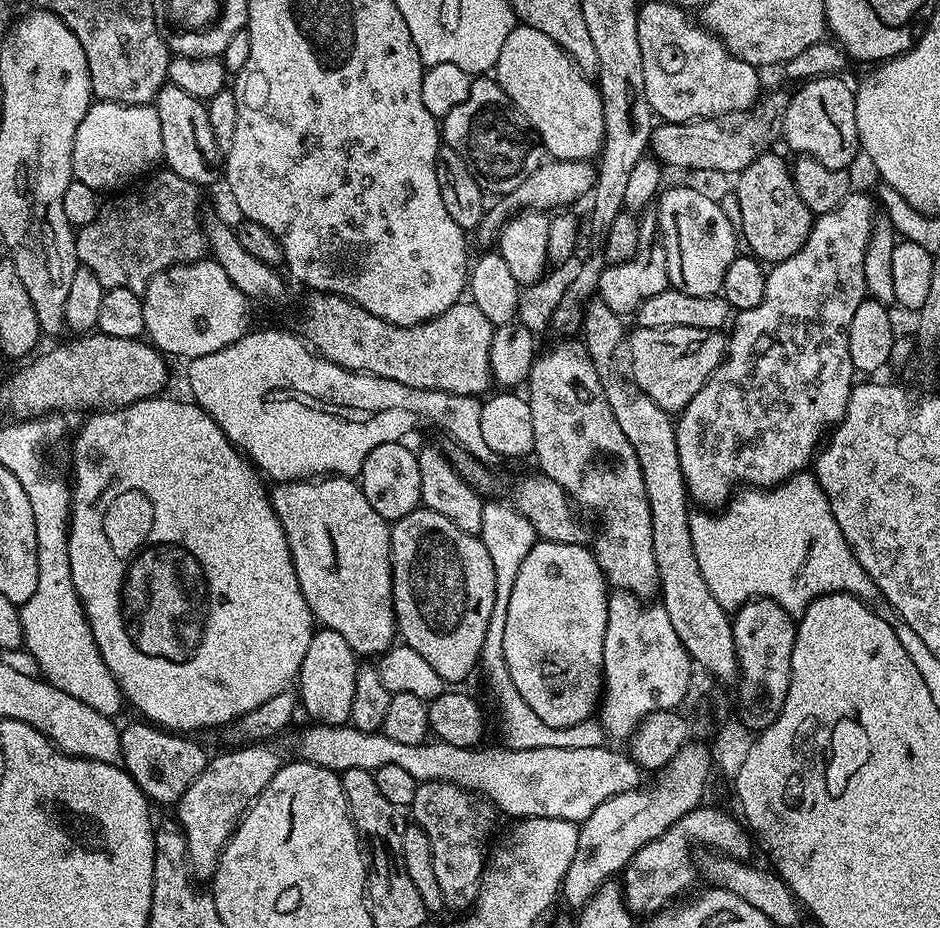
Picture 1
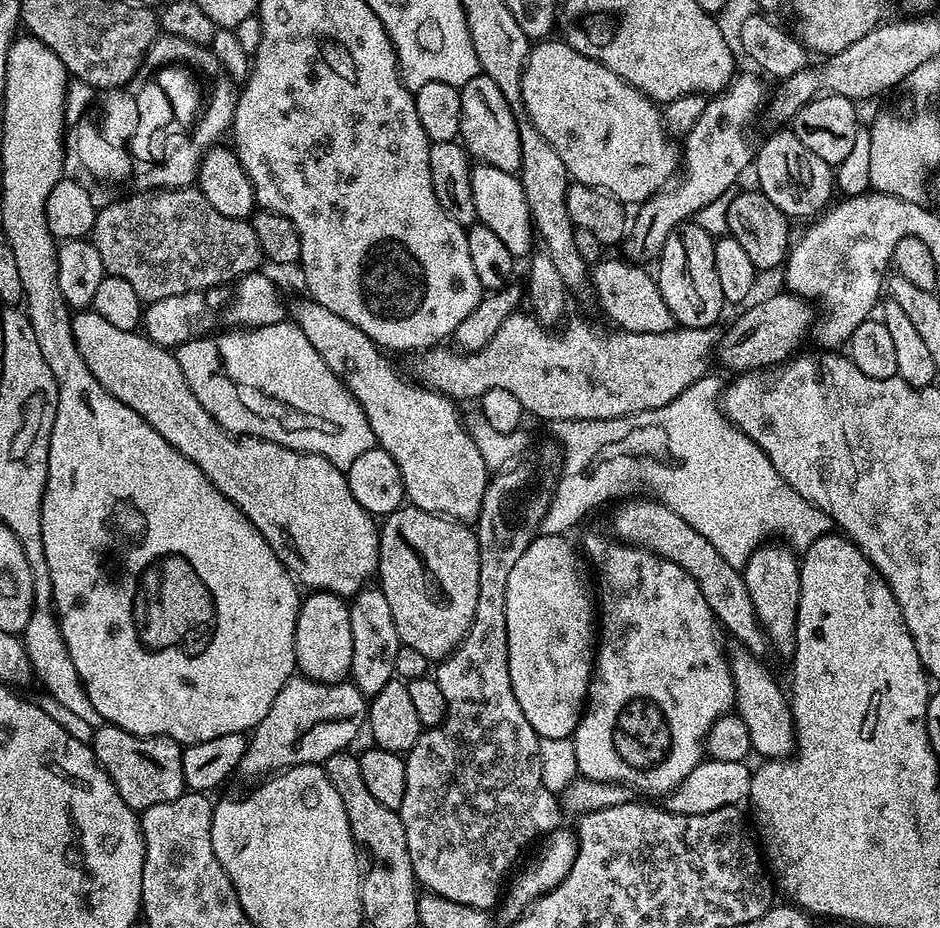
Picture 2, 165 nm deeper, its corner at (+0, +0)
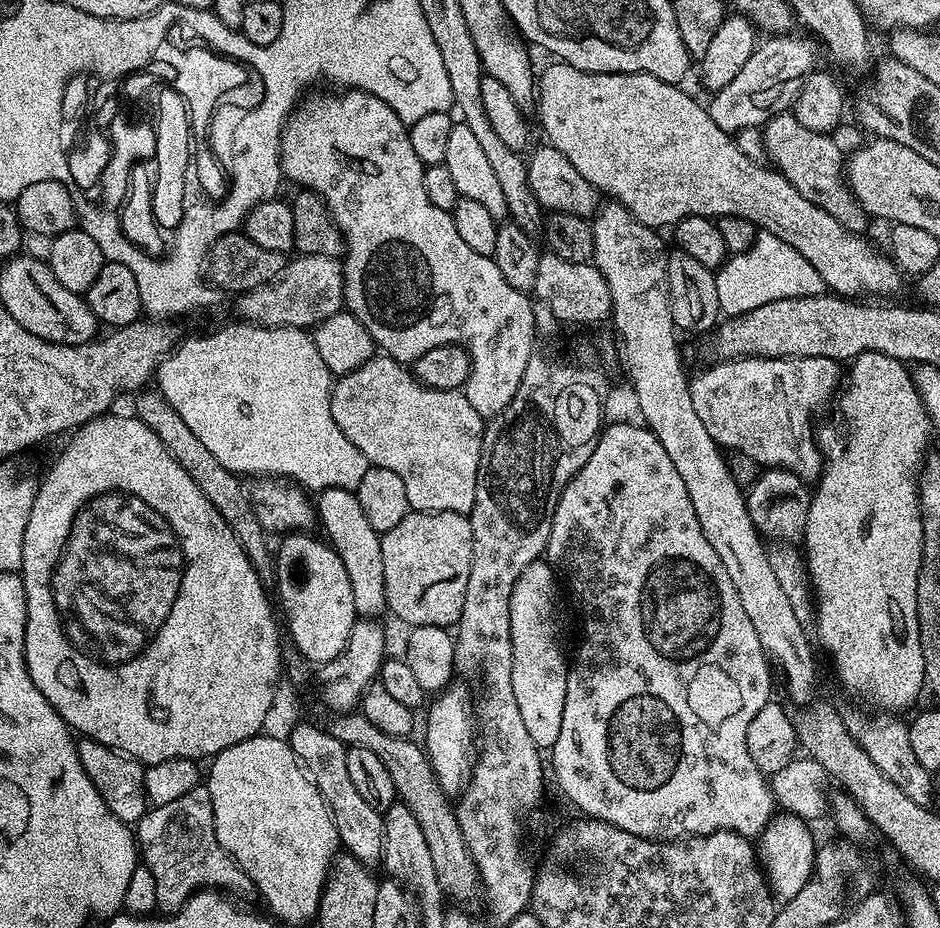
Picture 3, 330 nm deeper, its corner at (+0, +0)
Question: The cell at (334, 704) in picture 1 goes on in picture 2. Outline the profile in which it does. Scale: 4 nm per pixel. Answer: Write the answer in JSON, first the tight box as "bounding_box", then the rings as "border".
{"bounding_box":[294,591,354,684],"border":[[[313,591],[300,602],[294,634],[296,666],[299,675],[319,684],[339,684],[352,671],[354,642],[350,635],[348,604],[333,592]]]}

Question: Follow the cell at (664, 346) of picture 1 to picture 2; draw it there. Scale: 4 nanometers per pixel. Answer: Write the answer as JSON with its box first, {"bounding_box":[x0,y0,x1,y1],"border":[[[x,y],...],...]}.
{"bounding_box":[718,295,814,374],"border":[[[783,295],[772,296],[753,308],[745,307],[745,312],[733,322],[728,333],[719,337],[718,360],[720,356],[721,362],[732,371],[732,374],[768,370],[773,366],[783,365],[807,336],[809,339],[814,328],[813,305],[798,296]]]}

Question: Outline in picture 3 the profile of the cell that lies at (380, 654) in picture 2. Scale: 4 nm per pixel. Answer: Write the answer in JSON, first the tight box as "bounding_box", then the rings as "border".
{"bounding_box":[314,488,386,618],"border":[[[326,488],[315,497],[314,511],[318,517],[319,527],[324,527],[323,535],[327,543],[342,558],[346,574],[350,578],[350,590],[354,593],[354,610],[360,618],[380,618],[385,615],[386,574],[382,570],[381,533],[370,526],[355,491],[350,488]]]}

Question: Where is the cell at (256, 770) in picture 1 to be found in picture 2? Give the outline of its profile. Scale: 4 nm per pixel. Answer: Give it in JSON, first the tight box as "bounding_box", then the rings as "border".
{"bounding_box":[239,674,369,778],"border":[[[293,674],[286,686],[278,690],[278,698],[274,698],[274,706],[270,706],[266,718],[252,729],[246,754],[242,754],[239,775],[264,778],[293,766],[323,765],[330,754],[345,751],[360,728],[362,732],[368,719],[368,706],[369,701],[351,682],[319,684]]]}

